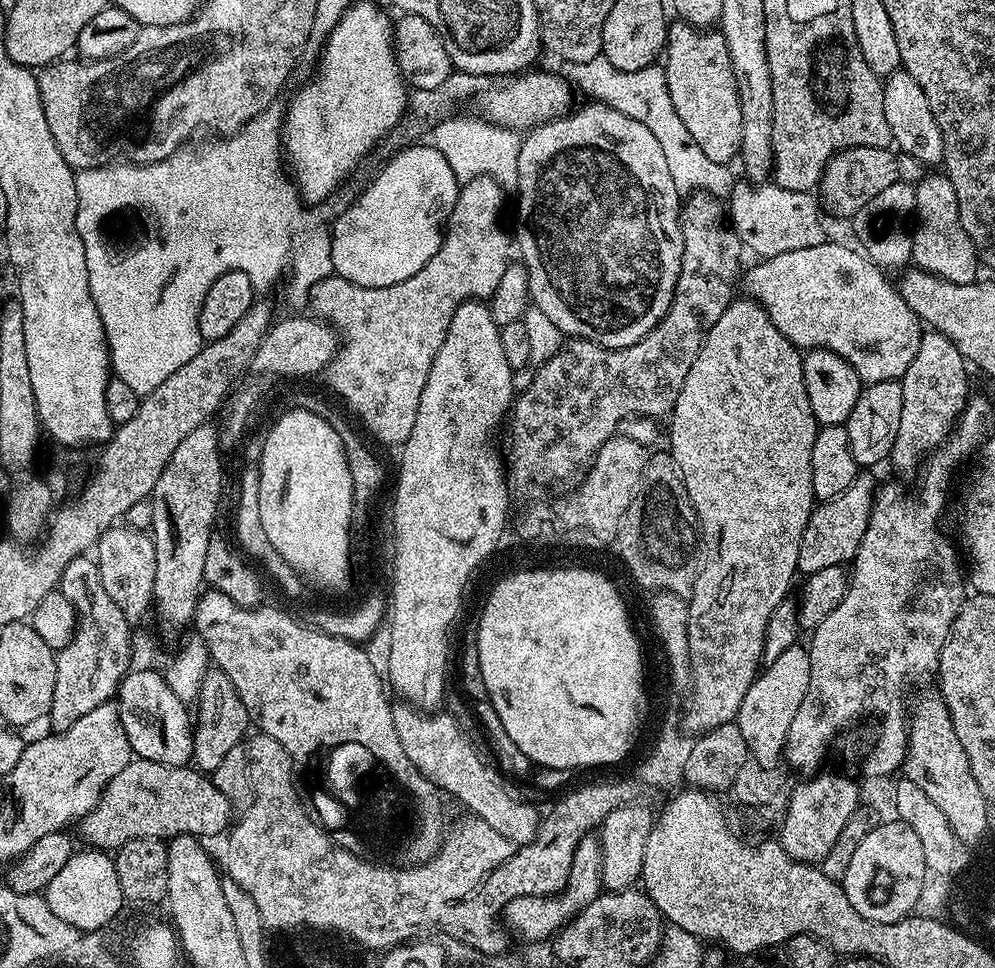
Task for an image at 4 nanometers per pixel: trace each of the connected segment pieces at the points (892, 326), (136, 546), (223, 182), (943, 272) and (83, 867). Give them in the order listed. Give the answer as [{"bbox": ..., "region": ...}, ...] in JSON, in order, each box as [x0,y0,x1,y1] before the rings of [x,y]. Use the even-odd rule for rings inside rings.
[{"bbox":[742,242,922,384],"region":[[[825,242],[806,249],[790,250],[761,259],[742,276],[742,286],[749,297],[768,311],[770,322],[782,330],[789,342],[801,350],[825,348],[850,362],[865,384],[899,380],[906,374],[914,354],[918,354],[918,342],[922,335],[922,321],[906,306],[900,296],[900,289],[887,280],[885,273],[877,268],[863,251],[844,244]]]},{"bbox":[94,526,156,626],"region":[[[113,526],[100,535],[100,541],[96,543],[94,549],[94,559],[106,594],[110,594],[118,610],[122,610],[129,625],[136,626],[136,623],[150,612],[154,604],[152,591],[154,590],[156,547],[147,531],[139,532],[136,528],[120,527],[124,526]]]},{"bbox":[76,120,360,398],"region":[[[251,120],[246,122],[246,126],[242,126],[227,138],[212,138],[209,140],[212,140],[209,144],[196,145],[196,142],[189,143],[174,154],[167,156],[162,162],[146,164],[146,174],[138,179],[134,179],[136,178],[136,164],[127,162],[122,162],[122,170],[120,170],[120,162],[113,162],[102,168],[82,168],[76,172],[76,189],[78,190],[76,218],[79,221],[78,227],[82,242],[86,246],[86,270],[90,274],[90,294],[94,298],[94,306],[98,306],[98,314],[102,318],[104,333],[108,335],[110,368],[115,379],[126,382],[126,386],[130,386],[130,390],[140,398],[147,396],[149,392],[158,390],[158,386],[162,386],[162,382],[166,382],[166,378],[170,378],[170,374],[174,374],[174,370],[186,366],[186,362],[190,362],[190,358],[194,358],[194,354],[198,354],[198,350],[202,346],[200,327],[198,326],[202,302],[206,302],[206,290],[210,290],[210,286],[214,286],[214,282],[218,278],[222,278],[222,274],[227,272],[246,274],[250,278],[253,289],[260,293],[266,291],[267,288],[274,287],[276,279],[283,274],[286,268],[290,267],[292,272],[290,290],[294,297],[304,297],[304,299],[311,293],[314,285],[333,275],[332,229],[339,221],[337,219],[339,217],[341,219],[347,213],[348,208],[360,193],[360,185],[358,186],[356,179],[349,179],[341,183],[330,195],[316,204],[306,205],[301,202],[295,205],[296,220],[284,220],[282,208],[285,208],[286,201],[280,197],[280,176],[286,171],[285,165],[283,163],[276,164],[276,160],[272,156],[256,156],[259,154],[260,148],[279,149],[281,147],[282,128],[252,128]],[[132,204],[148,204],[148,213],[144,216],[144,240],[135,240],[134,237],[128,236],[125,240],[118,241],[117,244],[107,244],[104,241],[104,223],[115,212],[130,211]]]},{"bbox":[910,174,978,284],"region":[[[925,174],[916,183],[916,211],[914,227],[910,235],[912,264],[919,271],[929,272],[946,282],[955,284],[977,283],[978,257],[974,250],[974,242],[970,242],[966,230],[962,230],[962,222],[958,214],[958,194],[948,176]]]},{"bbox":[42,850,126,933],"region":[[[84,850],[73,851],[70,862],[50,878],[42,895],[44,901],[62,918],[62,922],[70,922],[81,933],[106,927],[122,912],[126,901],[122,894],[122,886],[118,882],[116,861],[107,851]]]}]

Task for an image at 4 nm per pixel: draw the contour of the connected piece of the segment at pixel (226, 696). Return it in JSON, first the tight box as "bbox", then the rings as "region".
{"bbox":[191,666,249,774],"region":[[[212,666],[200,683],[200,693],[194,702],[194,712],[191,763],[199,771],[211,774],[218,770],[218,766],[222,766],[222,762],[226,762],[226,754],[241,747],[242,741],[249,735],[248,711],[246,706],[242,706],[242,698],[238,698],[234,682],[230,682],[230,678],[226,678],[226,674],[220,668]]]}

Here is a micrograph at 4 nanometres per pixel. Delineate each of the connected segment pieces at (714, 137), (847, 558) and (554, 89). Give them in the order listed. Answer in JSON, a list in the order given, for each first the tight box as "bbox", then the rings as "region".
[{"bbox":[662,22,742,165],"region":[[[683,22],[669,23],[662,67],[666,74],[666,86],[670,90],[670,102],[674,102],[674,110],[678,110],[678,118],[682,118],[694,142],[698,142],[699,148],[713,162],[731,165],[739,157],[742,146],[742,105],[738,103],[738,86],[734,78],[734,66],[730,62],[730,50],[726,50],[726,38],[719,30],[695,28],[693,24]]]},{"bbox":[798,470,878,574],"region":[[[868,470],[857,471],[854,482],[850,482],[850,486],[846,486],[838,498],[817,503],[813,507],[806,530],[802,530],[802,546],[798,546],[798,569],[801,573],[811,574],[826,570],[826,566],[847,565],[855,558],[862,534],[866,534],[878,491],[878,480],[872,475]]]},{"bbox":[478,71,574,132],"region":[[[536,71],[517,75],[508,81],[499,83],[502,84],[500,86],[489,87],[478,98],[481,110],[479,113],[492,124],[502,125],[504,128],[519,132],[529,131],[546,121],[567,115],[573,107],[574,90],[571,84],[563,75],[556,76],[550,72]]]}]

